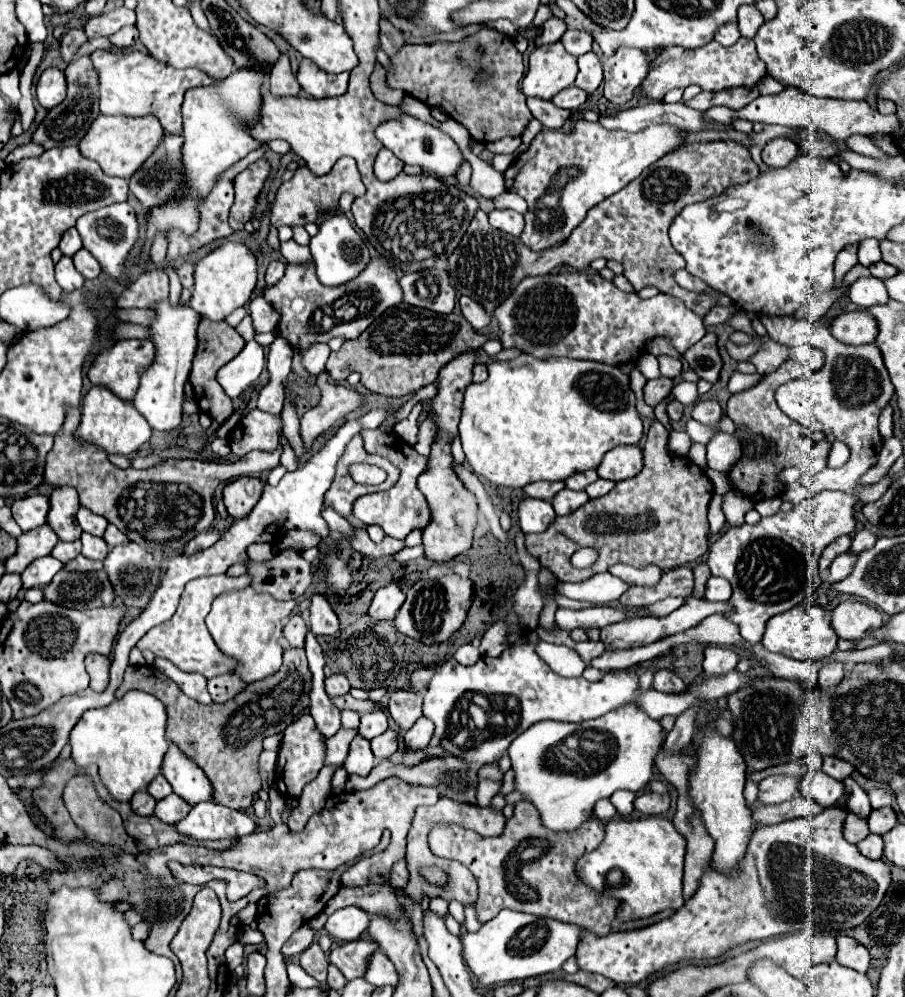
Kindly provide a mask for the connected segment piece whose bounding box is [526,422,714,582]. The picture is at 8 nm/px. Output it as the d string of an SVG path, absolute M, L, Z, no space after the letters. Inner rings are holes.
M654 422L652 426L650 426L650 430L648 430L648 434L646 434L646 446L644 446L644 468L642 468L642 472L634 478L634 480L624 480L624 482L618 482L616 486L614 486L614 490L612 492L608 492L606 496L602 496L602 498L596 498L596 500L588 500L582 508L578 508L576 512L572 512L572 514L568 514L568 516L558 516L552 524L550 524L550 528L546 530L546 532L542 532L542 534L526 534L526 548L528 548L528 552L534 556L534 558L538 558L540 560L540 564L544 566L544 568L550 568L556 576L558 576L558 580L560 582L584 582L584 580L588 580L588 578L592 578L594 574L600 574L600 572L608 572L608 568L610 566L614 566L614 564L618 564L618 562L622 562L622 564L630 564L630 566L634 566L634 568L644 568L644 566L648 566L648 564L656 564L658 568L662 568L662 570L672 570L672 568L676 568L676 566L684 566L684 564L690 564L690 562L696 562L706 550L708 550L708 502L710 502L710 498L712 498L712 492L714 492L714 488L712 488L712 484L710 484L710 480L708 480L708 476L704 474L704 470L700 470L690 458L680 458L680 456L672 456L670 452L668 452L668 430L660 424L660 422ZM580 548L596 548L598 550L598 560L590 566L590 568L574 568L572 566L572 562L570 562L570 558L572 558L572 554L576 552L576 550L580 550Z

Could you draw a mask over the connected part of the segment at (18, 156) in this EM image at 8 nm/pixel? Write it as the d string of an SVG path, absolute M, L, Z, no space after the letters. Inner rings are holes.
M24 144L24 146L20 146L20 148L16 148L14 152L10 152L8 156L6 156L6 164L14 164L14 162L20 162L20 160L24 160L24 158L28 158L28 156L40 156L44 150L42 150L42 146L40 144Z

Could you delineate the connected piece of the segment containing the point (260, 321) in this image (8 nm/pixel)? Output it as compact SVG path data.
M256 296L250 302L250 316L256 332L272 332L272 328L280 320L280 312L276 312L262 296Z

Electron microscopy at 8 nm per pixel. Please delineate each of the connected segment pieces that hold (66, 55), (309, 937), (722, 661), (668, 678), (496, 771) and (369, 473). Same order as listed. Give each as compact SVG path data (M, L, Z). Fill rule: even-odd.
M70 30L70 32L62 38L62 42L60 42L60 52L62 52L64 62L70 62L70 60L76 56L78 46L84 44L86 40L88 40L88 38L86 38L86 34L84 34L82 30Z
M302 924L302 926L290 936L290 940L282 946L284 958L290 958L290 956L296 956L296 954L304 952L304 950L314 942L314 936L316 936L316 932L314 932L310 926Z
M706 646L704 651L704 670L700 676L724 676L724 672L732 672L738 664L738 654L733 649L721 646Z
M658 670L652 682L652 688L656 688L658 692L684 692L686 684L670 670Z
M494 762L494 764L484 764L484 766L480 768L478 776L480 776L480 778L490 778L490 780L502 780L504 772L500 770L498 762Z
M352 464L350 476L358 484L382 484L386 480L386 472L382 468L368 464Z

